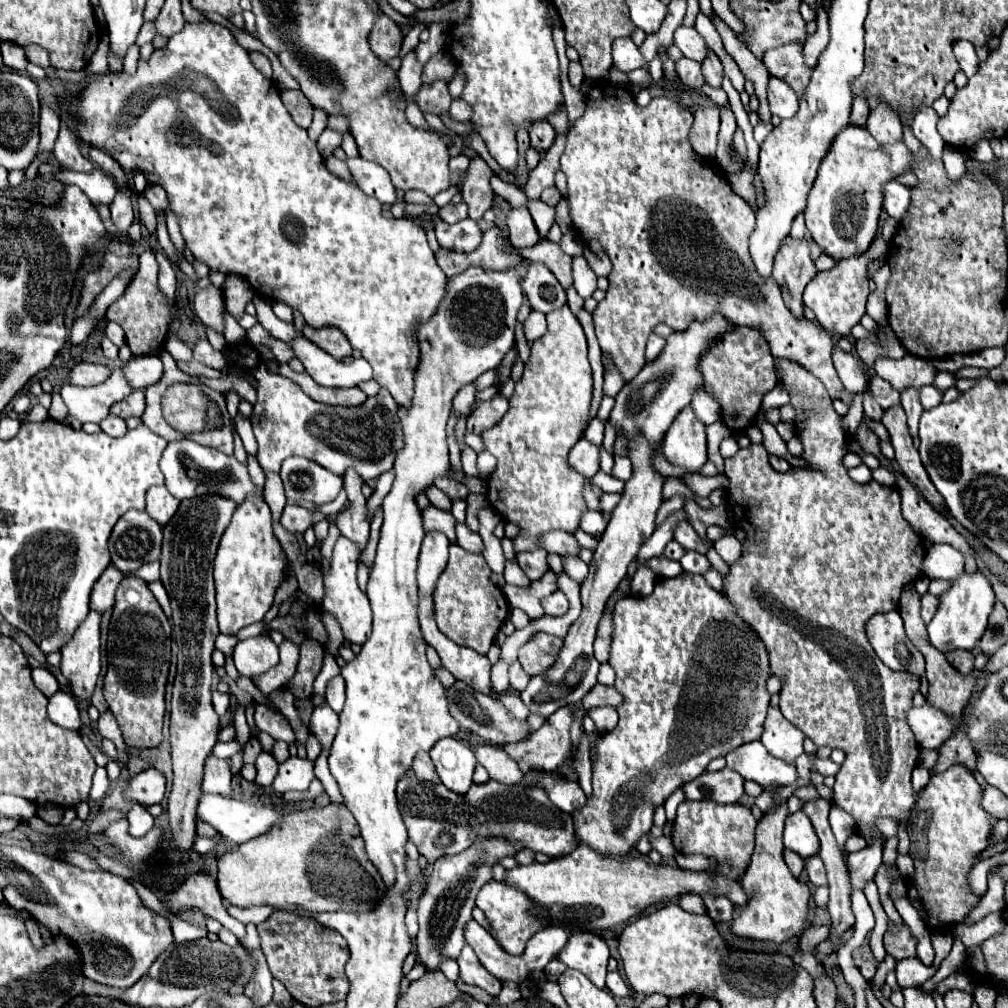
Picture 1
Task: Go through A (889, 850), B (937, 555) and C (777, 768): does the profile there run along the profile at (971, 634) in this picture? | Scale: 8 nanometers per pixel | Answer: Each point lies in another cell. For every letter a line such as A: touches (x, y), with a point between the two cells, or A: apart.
A: apart
B: touches (957, 574)
C: apart

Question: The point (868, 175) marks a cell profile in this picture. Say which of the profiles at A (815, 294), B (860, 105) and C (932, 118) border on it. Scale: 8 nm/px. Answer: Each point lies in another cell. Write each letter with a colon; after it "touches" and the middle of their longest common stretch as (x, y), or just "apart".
A: touches (859, 254)
B: touches (857, 123)
C: touches (927, 148)

